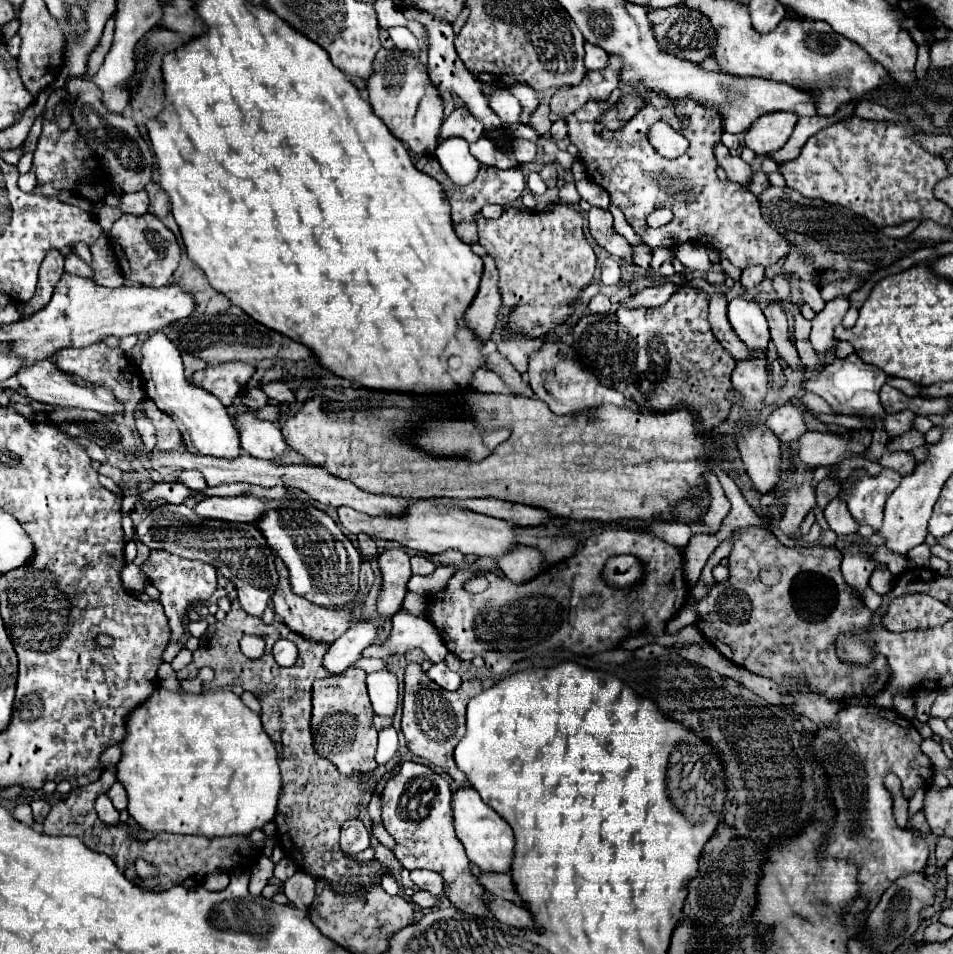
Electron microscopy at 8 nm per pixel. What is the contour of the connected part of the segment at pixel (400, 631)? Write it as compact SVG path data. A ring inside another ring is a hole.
M399 610L393 616L391 636L383 644L373 644L373 646L365 648L363 656L365 658L371 658L371 656L389 658L389 656L401 656L401 654L409 652L411 648L421 648L433 664L443 662L449 652L437 632L437 628L433 628L431 622L409 614L407 610Z

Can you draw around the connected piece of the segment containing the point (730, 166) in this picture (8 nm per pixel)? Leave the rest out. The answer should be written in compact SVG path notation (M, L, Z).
M717 142L715 144L715 158L717 158L717 164L727 172L727 178L733 180L733 182L739 182L739 184L747 184L753 170L747 162L743 162L739 156L731 156L729 150Z

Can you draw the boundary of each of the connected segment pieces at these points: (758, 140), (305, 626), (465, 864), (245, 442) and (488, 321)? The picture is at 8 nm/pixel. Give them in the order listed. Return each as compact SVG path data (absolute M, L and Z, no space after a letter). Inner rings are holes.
M773 112L757 118L745 134L745 146L755 154L763 156L783 148L797 120L799 120L797 114L791 112Z
M275 560L277 572L279 572L279 584L277 590L273 594L273 610L279 618L283 618L283 622L293 628L295 634L305 636L307 640L315 640L315 642L325 642L325 644L333 644L343 632L347 632L349 628L349 620L351 620L351 612L349 610L337 610L337 608L321 608L315 604L309 604L309 600L293 596L293 590L289 588L289 576L287 576L287 568L285 564L281 564L281 560Z
M403 762L401 772L393 776L381 794L383 800L383 826L395 838L397 846L393 848L395 858L407 870L425 868L435 870L445 880L445 894L461 912L473 916L487 916L485 898L489 896L469 872L469 860L465 848L459 844L453 828L451 816L451 788L445 778L441 778L431 768L417 762Z
M239 412L237 426L241 436L241 448L253 456L263 460L275 460L287 454L287 444L281 436L281 430L273 422L261 422L255 418L255 412Z
M485 256L485 270L483 270L483 278L481 278L481 288L479 294L475 296L473 304L469 306L465 320L467 324L475 330L475 334L487 342L495 322L497 322L497 312L501 308L501 292L499 292L499 272L497 272L497 264L493 260L493 256Z

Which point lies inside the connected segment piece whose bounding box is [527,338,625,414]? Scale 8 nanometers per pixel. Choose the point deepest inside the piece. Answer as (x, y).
(555, 376)

